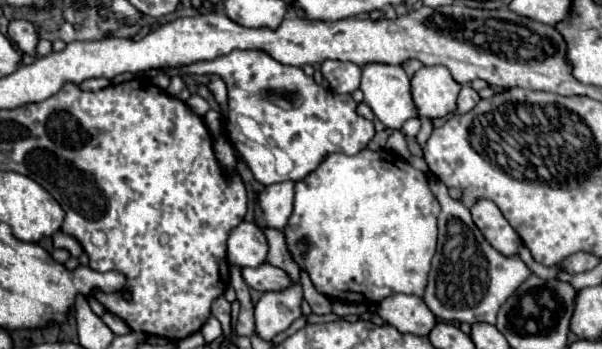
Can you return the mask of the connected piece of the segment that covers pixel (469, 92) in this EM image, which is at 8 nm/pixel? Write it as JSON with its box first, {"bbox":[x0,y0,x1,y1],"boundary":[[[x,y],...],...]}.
{"bbox":[453,84,479,114],"boundary":[[[469,84],[461,86],[461,92],[459,92],[459,98],[457,98],[457,110],[453,114],[465,114],[469,112],[477,102],[479,102],[479,94],[473,90]]]}

